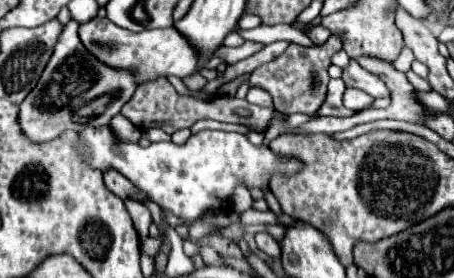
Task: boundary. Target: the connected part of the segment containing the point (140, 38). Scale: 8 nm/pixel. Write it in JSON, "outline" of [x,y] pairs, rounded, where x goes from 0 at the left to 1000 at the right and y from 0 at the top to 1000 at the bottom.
{"outline":[[[207,61],[194,83],[176,90],[172,126],[185,169],[220,227],[247,248],[291,248],[291,270],[300,277],[304,306],[322,291],[344,291],[370,270],[388,270],[405,284],[432,255],[432,205],[423,191],[423,169],[405,147],[405,133],[396,133],[396,119],[388,119],[383,97],[295,119],[295,112],[251,90],[238,61]]]}

